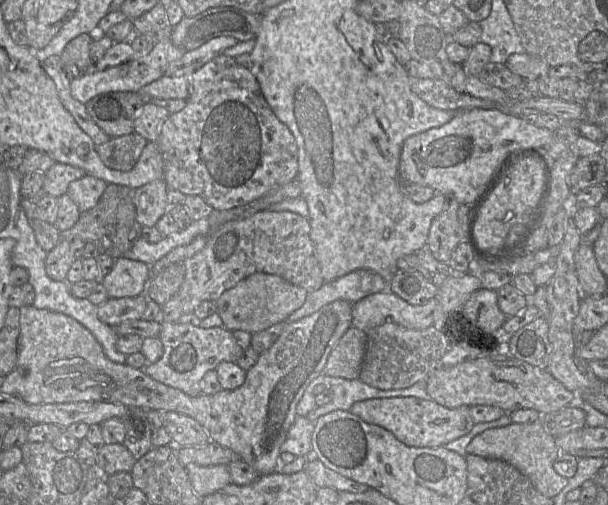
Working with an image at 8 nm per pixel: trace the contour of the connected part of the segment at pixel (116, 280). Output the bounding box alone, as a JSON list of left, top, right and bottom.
[101,257,151,298]

